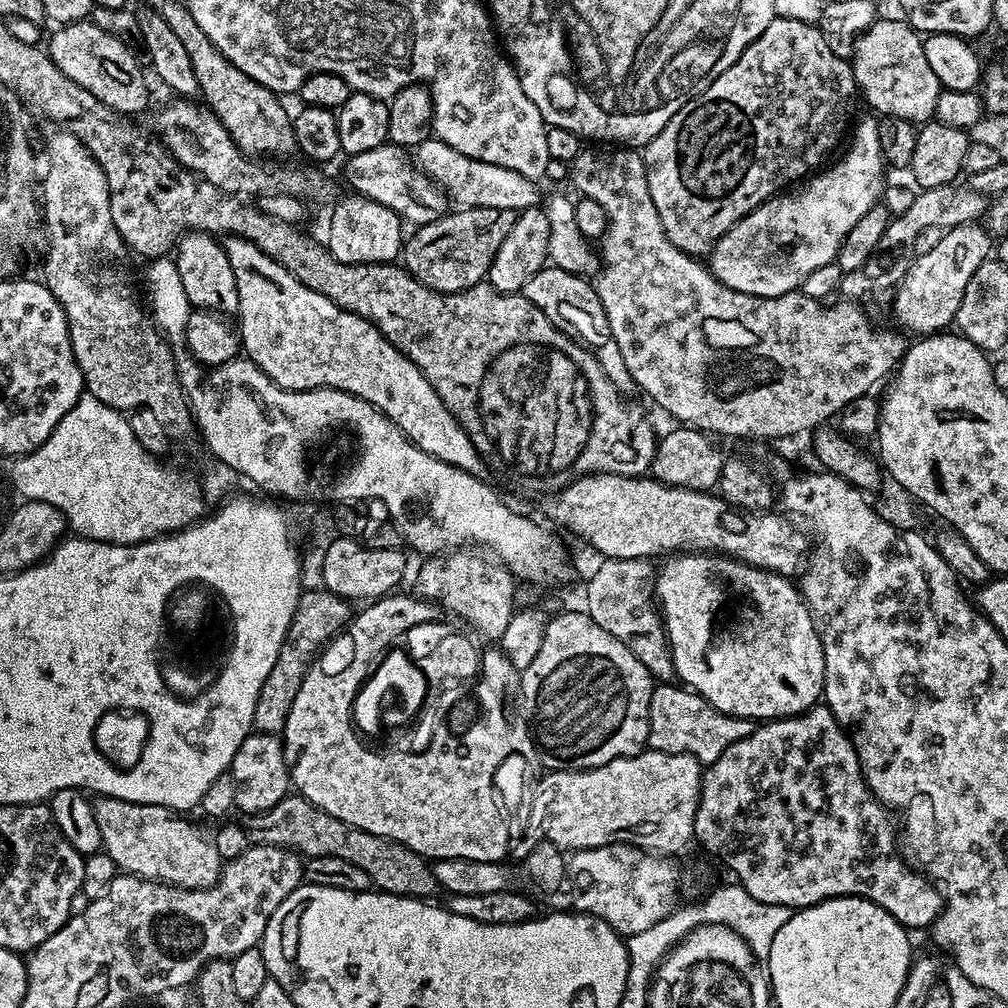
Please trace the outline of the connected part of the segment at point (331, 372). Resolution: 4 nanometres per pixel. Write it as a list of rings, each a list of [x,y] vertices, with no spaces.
[[[230,235],[223,237],[222,243],[234,274],[241,282],[246,282],[246,286],[238,290],[238,331],[242,352],[247,359],[253,360],[275,384],[291,392],[301,392],[307,388],[337,388],[354,394],[382,410],[382,414],[393,420],[413,444],[426,450],[426,454],[455,468],[461,468],[464,472],[477,471],[476,447],[458,418],[450,414],[422,370],[418,370],[418,366],[414,366],[414,362],[410,362],[406,354],[399,352],[369,320],[345,308],[339,308],[334,302],[330,302],[330,298],[318,294],[318,290],[310,290],[310,286],[298,282],[298,278],[294,278],[290,270],[258,250],[254,242]]]

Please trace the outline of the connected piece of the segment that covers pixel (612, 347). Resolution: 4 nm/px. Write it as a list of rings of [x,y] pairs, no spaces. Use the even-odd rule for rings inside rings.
[[[546,266],[538,270],[538,274],[530,278],[530,282],[526,282],[522,295],[530,302],[534,302],[534,306],[538,306],[538,310],[542,310],[542,314],[546,314],[546,318],[550,318],[550,322],[554,322],[558,330],[562,330],[571,340],[592,352],[602,370],[606,370],[606,378],[614,382],[617,390],[622,394],[635,393],[636,383],[630,370],[626,368],[622,350],[618,350],[618,342],[606,318],[606,310],[596,291],[590,291],[589,281],[587,284],[584,280],[587,279],[583,275],[567,272],[555,266]]]

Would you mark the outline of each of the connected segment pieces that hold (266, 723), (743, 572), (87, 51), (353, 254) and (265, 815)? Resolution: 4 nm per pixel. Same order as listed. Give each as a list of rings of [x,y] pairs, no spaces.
[[[305,591],[301,595],[288,637],[278,654],[278,662],[274,662],[274,670],[270,670],[266,682],[262,682],[262,694],[258,694],[258,706],[254,706],[254,728],[257,732],[265,732],[271,736],[283,733],[290,706],[294,706],[294,694],[298,694],[298,686],[302,686],[302,678],[308,673],[308,665],[316,659],[328,641],[335,640],[336,635],[344,631],[344,625],[350,619],[349,601],[333,592],[319,591]]]
[[[676,554],[671,558],[665,559],[664,565],[659,565],[658,575],[654,580],[654,595],[658,601],[658,607],[660,615],[664,621],[664,630],[668,634],[668,647],[672,653],[672,667],[675,675],[679,678],[679,681],[691,688],[692,691],[698,693],[706,702],[710,702],[710,706],[714,706],[718,711],[725,712],[731,716],[744,716],[748,720],[755,720],[757,722],[767,722],[770,720],[779,720],[785,716],[798,716],[801,712],[807,712],[809,708],[815,708],[821,703],[824,695],[824,651],[822,650],[822,642],[818,638],[816,633],[816,627],[812,621],[812,615],[808,609],[808,605],[804,603],[804,596],[800,592],[799,587],[789,577],[779,576],[777,572],[767,572],[761,568],[755,568],[749,564],[743,564],[740,560],[733,560],[723,554]]]
[[[88,20],[66,24],[57,27],[55,31],[56,33],[49,38],[48,44],[46,40],[46,51],[48,57],[54,62],[54,66],[58,66],[58,70],[62,70],[66,78],[78,82],[82,90],[90,90],[90,94],[94,94],[94,98],[98,98],[105,106],[129,118],[135,117],[135,112],[140,112],[147,106],[148,84],[144,81],[144,72],[140,69],[139,62],[136,61],[137,53],[133,49],[122,46],[118,38],[110,38],[106,30],[98,30],[98,26],[94,26]]]
[[[348,194],[348,197],[337,199],[331,205],[332,217],[328,220],[328,240],[326,247],[328,251],[338,258],[338,262],[347,264],[391,264],[401,255],[406,239],[406,232],[400,229],[402,227],[401,216],[392,209],[380,205],[374,200],[368,200],[365,196],[357,194]]]
[[[290,794],[282,802],[259,814],[247,817],[248,839],[252,844],[269,844],[289,848],[301,857],[338,857],[358,866],[369,875],[371,883],[379,891],[395,896],[432,898],[438,885],[432,873],[432,864],[425,857],[393,840],[372,835],[342,822],[325,811],[318,810],[299,794]]]

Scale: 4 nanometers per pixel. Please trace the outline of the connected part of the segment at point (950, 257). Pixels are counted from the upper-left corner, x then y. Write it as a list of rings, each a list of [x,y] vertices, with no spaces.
[[[973,222],[947,229],[942,242],[938,242],[934,250],[916,256],[895,285],[896,297],[892,300],[892,312],[897,320],[895,323],[905,333],[913,332],[916,338],[945,331],[955,321],[958,306],[962,306],[962,294],[966,294],[966,286],[970,278],[974,278],[974,270],[990,259],[993,252],[994,240],[987,227]]]

